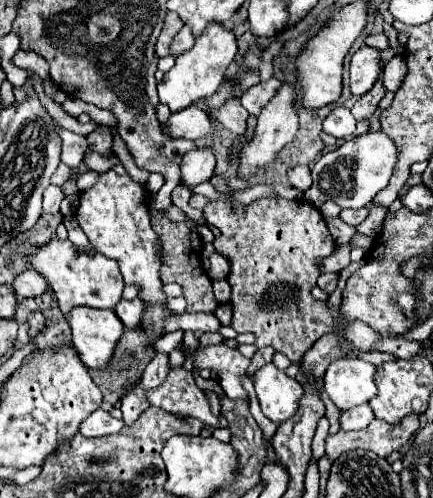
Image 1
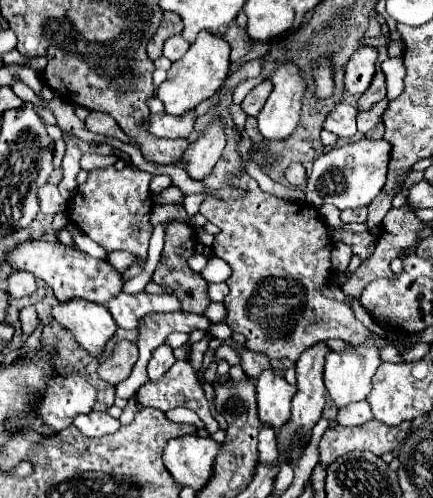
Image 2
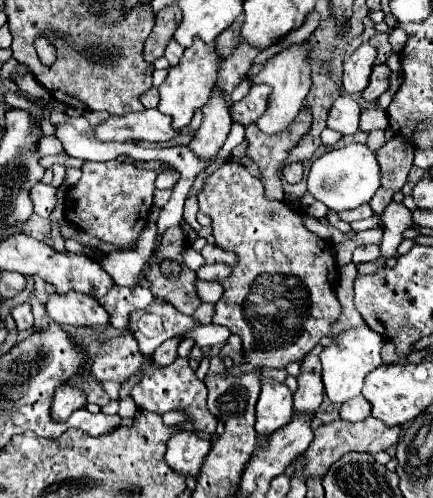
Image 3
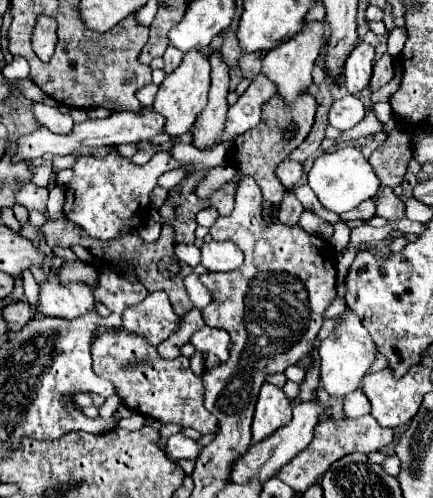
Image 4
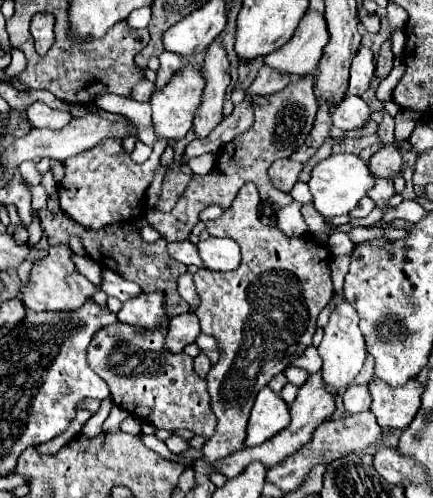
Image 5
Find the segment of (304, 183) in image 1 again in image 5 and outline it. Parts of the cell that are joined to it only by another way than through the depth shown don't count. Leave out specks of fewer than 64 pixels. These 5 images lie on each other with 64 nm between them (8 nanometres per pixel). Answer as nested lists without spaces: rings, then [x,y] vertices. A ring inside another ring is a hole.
[[[282,158],[282,160],[276,160],[270,166],[268,174],[270,174],[276,188],[280,188],[282,192],[290,192],[292,186],[298,182],[298,176],[300,176],[302,168],[304,166],[300,162],[294,162],[290,158]]]

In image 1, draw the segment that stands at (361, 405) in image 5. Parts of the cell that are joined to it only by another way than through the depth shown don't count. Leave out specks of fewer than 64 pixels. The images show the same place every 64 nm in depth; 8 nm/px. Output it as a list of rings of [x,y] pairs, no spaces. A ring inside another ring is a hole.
[[[362,404],[362,406],[356,406],[356,408],[342,414],[340,416],[340,426],[342,426],[342,430],[362,430],[372,420],[374,420],[372,408],[368,404]]]

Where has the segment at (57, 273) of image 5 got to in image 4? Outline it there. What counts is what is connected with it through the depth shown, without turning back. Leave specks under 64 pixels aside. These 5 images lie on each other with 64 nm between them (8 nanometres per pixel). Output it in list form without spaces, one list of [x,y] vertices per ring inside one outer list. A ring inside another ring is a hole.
[[[54,256],[52,268],[48,272],[48,284],[40,290],[40,302],[38,310],[44,316],[56,316],[64,320],[72,320],[76,316],[84,316],[84,312],[96,310],[96,300],[92,296],[92,290],[84,284],[68,284],[62,286],[58,278],[54,276],[54,268],[58,268],[64,260]]]

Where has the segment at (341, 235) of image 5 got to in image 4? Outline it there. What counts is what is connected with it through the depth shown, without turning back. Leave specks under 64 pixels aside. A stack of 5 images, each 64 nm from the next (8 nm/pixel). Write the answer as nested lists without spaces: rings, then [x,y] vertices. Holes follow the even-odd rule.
[[[336,222],[334,224],[334,236],[332,236],[332,246],[336,250],[344,250],[350,240],[350,228],[346,222]]]

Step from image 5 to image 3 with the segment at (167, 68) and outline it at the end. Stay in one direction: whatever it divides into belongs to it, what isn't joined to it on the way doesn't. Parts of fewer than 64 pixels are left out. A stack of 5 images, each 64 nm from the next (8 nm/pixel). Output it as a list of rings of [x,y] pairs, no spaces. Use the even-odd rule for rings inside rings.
[[[172,38],[170,42],[168,42],[168,48],[166,48],[164,56],[166,56],[166,60],[170,62],[170,66],[174,66],[174,64],[180,60],[182,52],[184,52],[184,48],[182,48],[182,46],[178,46],[178,44],[176,44],[176,40]]]

